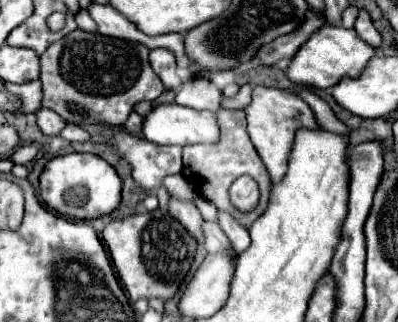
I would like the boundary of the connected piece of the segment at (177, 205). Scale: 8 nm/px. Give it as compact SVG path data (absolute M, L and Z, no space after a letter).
M175 196L169 198L169 214L173 218L177 218L195 238L199 244L205 242L203 238L203 232L201 232L201 224L203 224L203 218L201 218L201 212L197 210L197 206L193 202L185 202L185 200L177 200Z

